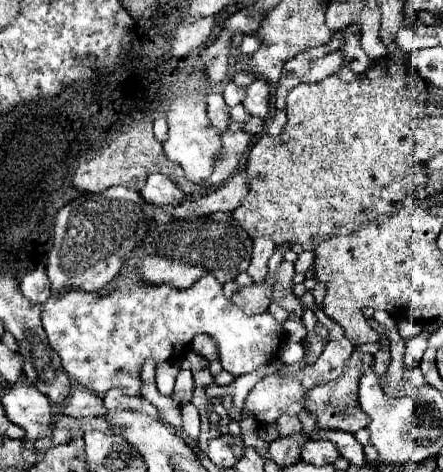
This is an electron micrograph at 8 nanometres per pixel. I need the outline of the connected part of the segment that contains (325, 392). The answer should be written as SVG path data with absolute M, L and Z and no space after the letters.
M353 352L349 362L345 364L345 372L343 376L339 376L337 380L331 380L327 384L321 384L321 386L315 386L313 390L309 390L309 394L305 396L305 402L303 402L303 410L309 412L313 418L315 418L315 424L321 428L321 430L343 430L343 432L351 432L355 434L357 430L361 428L367 428L369 424L369 418L363 414L363 410L359 410L359 404L355 402L353 406L353 412L349 416L341 416L339 414L339 408L343 404L349 402L349 398L353 398L353 394L357 394L357 384L359 384L359 378L365 370L369 370L373 366L373 356L371 354L361 354L361 352Z

